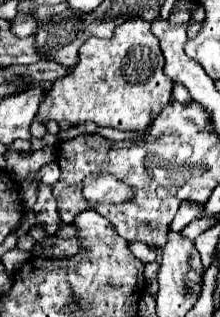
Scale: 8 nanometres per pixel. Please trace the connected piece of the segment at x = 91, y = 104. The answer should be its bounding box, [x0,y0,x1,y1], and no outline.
[30,18,172,138]

